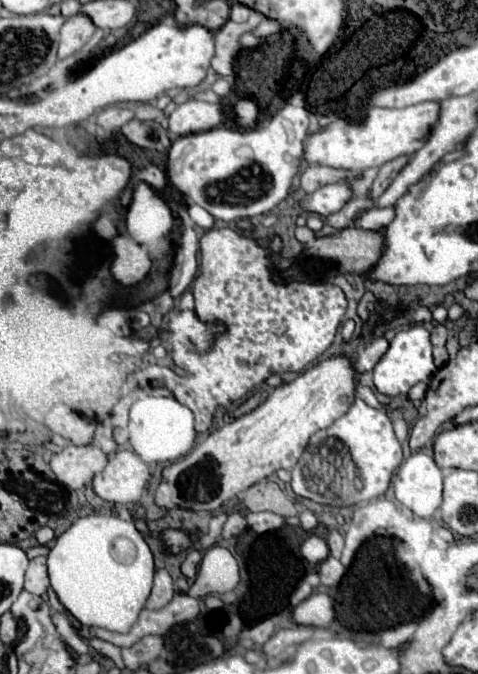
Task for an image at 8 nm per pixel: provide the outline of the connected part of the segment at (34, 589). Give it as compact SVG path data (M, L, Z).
M34 557L30 561L30 567L26 571L26 585L24 589L32 595L44 595L48 591L48 573L46 573L46 559L44 557Z

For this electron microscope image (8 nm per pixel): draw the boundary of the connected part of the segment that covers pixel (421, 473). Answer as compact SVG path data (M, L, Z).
M412 453L394 475L394 495L418 517L430 519L442 505L442 473L426 453Z

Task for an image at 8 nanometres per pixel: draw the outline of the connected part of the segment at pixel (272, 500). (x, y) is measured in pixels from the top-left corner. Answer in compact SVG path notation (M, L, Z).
M260 481L246 491L244 505L248 511L270 511L282 517L298 515L294 503L286 497L286 493L272 481Z

